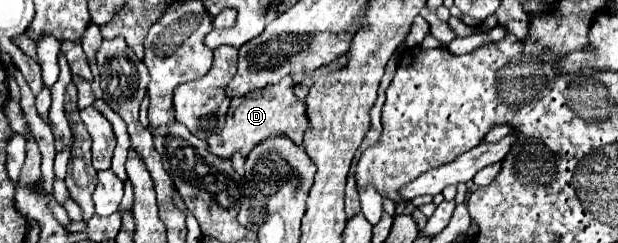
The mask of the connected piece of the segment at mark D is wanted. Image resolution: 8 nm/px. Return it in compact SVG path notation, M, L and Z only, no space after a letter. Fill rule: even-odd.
M283 78L279 84L255 90L249 96L233 98L225 128L217 134L211 134L205 142L211 154L219 158L231 158L235 152L241 152L243 158L255 148L255 144L261 144L263 140L271 136L287 136L295 144L303 142L303 132L307 130L307 114L305 114L305 102L299 102L293 94L291 78Z

